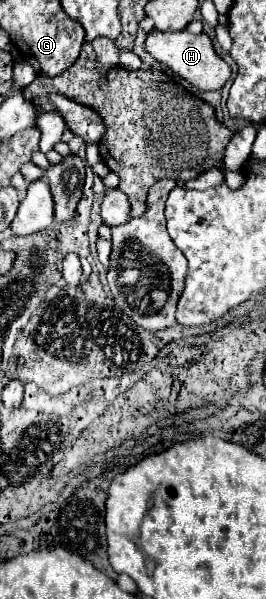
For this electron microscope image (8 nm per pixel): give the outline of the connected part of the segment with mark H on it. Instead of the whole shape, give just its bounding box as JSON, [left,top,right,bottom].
[146,31,232,91]

